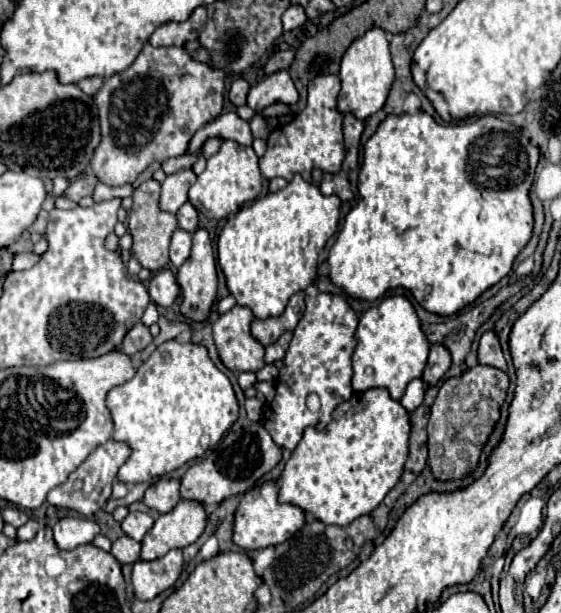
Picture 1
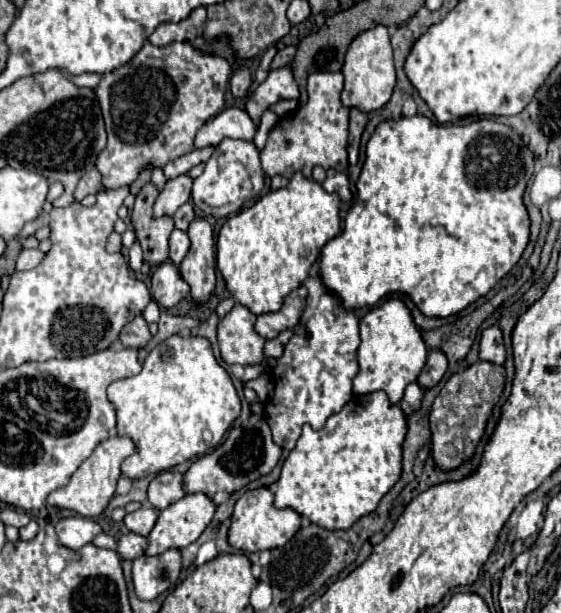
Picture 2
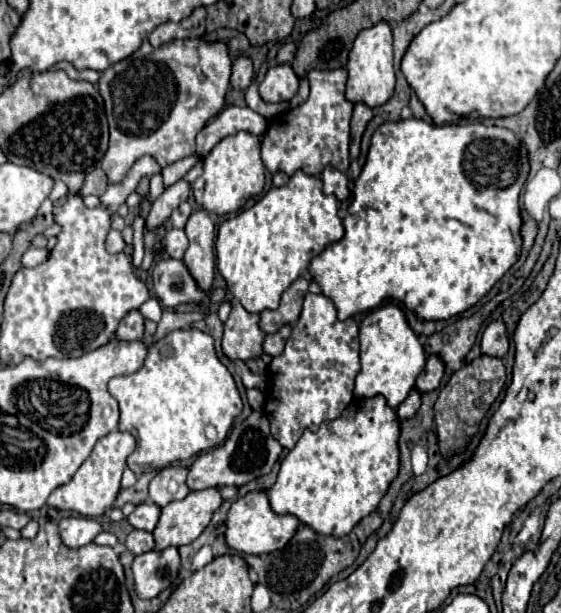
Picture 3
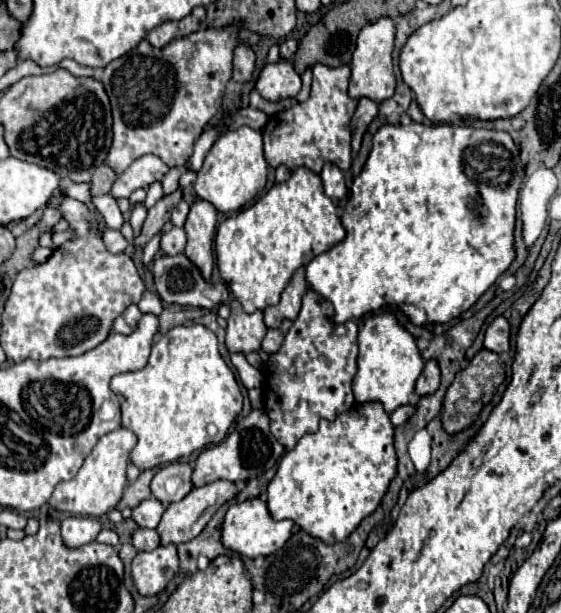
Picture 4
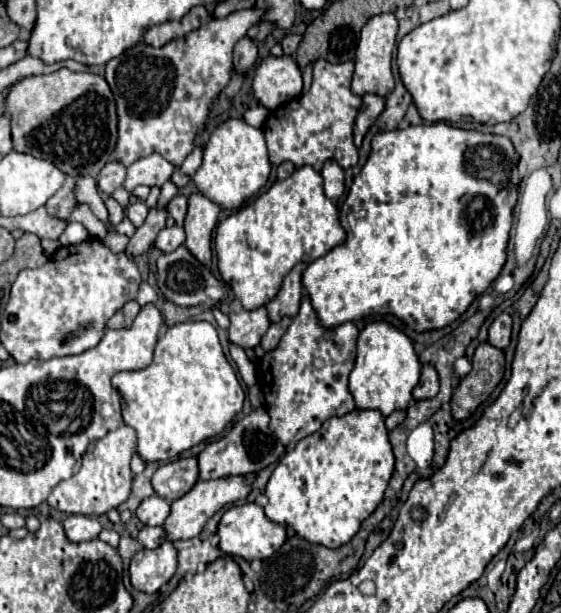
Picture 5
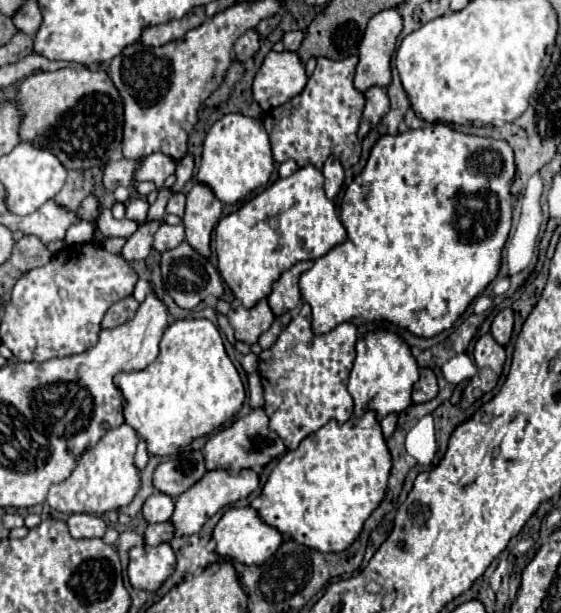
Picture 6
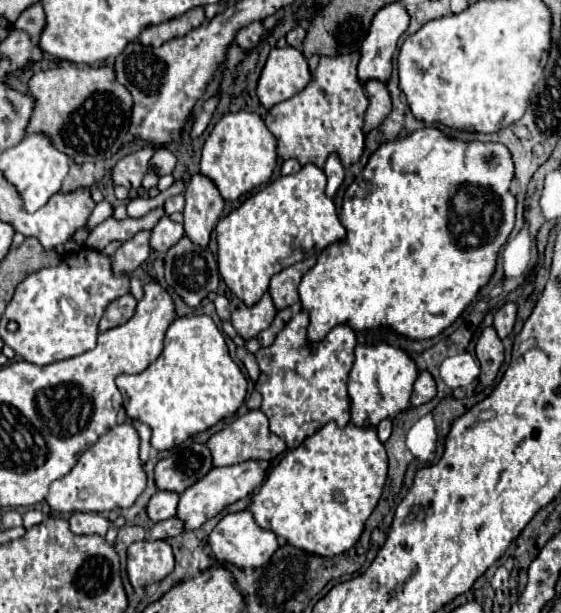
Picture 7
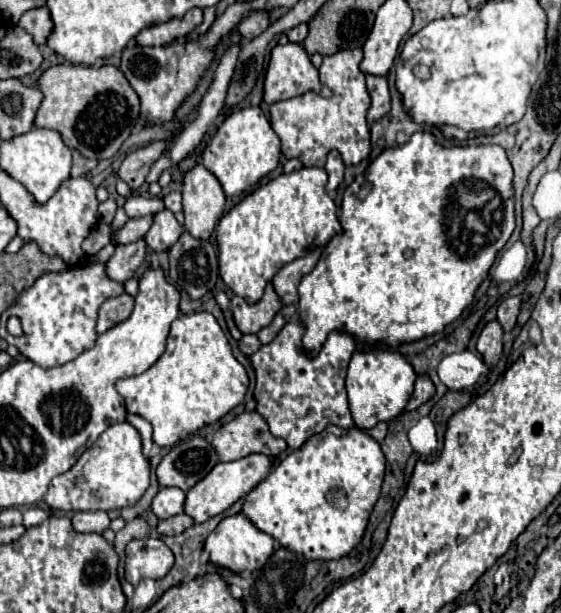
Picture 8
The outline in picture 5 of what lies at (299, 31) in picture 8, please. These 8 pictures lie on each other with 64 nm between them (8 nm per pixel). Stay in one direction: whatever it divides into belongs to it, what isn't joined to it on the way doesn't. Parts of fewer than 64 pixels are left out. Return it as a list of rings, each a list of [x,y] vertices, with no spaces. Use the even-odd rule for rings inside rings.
[[[288,34],[280,44],[282,44],[282,50],[284,50],[286,56],[294,56],[294,54],[296,54],[296,48],[298,48],[298,44],[300,44],[300,36]]]

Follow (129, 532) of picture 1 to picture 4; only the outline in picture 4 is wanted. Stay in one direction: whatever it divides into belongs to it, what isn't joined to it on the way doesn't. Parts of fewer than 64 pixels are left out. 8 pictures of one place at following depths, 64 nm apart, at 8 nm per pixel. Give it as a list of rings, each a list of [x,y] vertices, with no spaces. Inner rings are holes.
[[[148,498],[144,502],[140,502],[134,510],[132,510],[132,520],[140,526],[140,528],[156,528],[162,514],[164,514],[164,504],[158,502],[156,498]]]

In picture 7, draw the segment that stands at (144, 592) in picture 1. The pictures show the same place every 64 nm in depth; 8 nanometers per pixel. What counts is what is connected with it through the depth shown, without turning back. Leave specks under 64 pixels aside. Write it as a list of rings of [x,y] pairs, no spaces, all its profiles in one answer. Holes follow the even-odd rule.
[[[164,540],[134,542],[128,548],[128,578],[134,588],[158,584],[174,570],[174,554]]]

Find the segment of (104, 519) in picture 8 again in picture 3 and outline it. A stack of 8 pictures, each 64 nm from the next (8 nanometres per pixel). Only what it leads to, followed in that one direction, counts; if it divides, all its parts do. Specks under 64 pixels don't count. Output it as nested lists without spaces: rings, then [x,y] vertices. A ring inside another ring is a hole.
[[[70,516],[60,520],[58,524],[60,538],[68,548],[82,548],[90,544],[96,534],[102,532],[102,526],[94,518],[84,518],[84,516]]]

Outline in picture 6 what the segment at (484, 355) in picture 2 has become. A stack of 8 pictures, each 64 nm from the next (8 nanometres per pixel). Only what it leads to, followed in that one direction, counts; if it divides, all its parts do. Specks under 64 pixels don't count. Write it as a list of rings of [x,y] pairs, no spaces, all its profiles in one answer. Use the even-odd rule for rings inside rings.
[[[504,308],[492,322],[492,328],[490,328],[490,334],[492,338],[500,344],[500,346],[506,346],[510,342],[510,336],[512,336],[512,324],[514,324],[514,314],[510,308]]]

